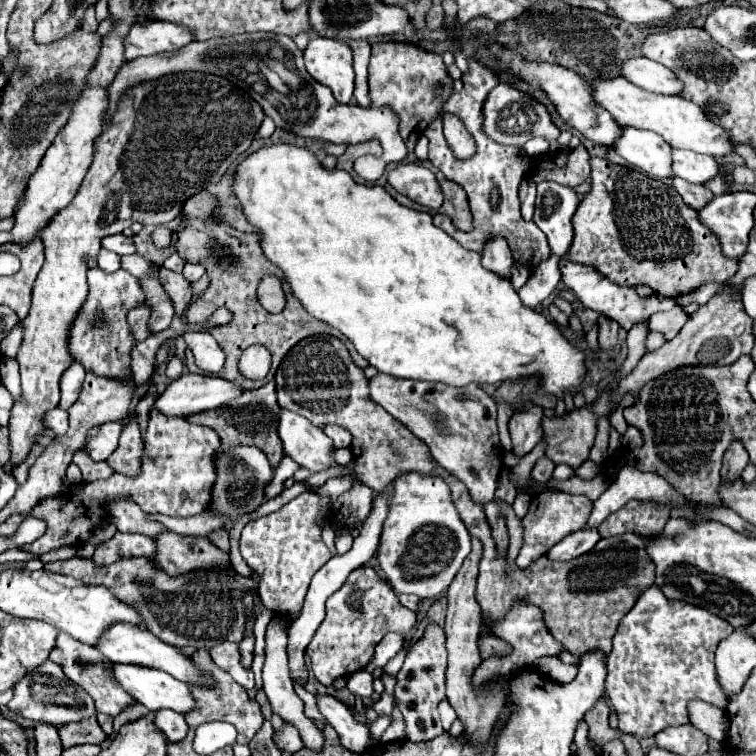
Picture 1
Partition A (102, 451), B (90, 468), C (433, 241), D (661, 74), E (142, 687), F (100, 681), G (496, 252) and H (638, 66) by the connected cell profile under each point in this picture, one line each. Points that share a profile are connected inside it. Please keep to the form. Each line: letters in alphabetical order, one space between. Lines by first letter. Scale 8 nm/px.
A
B
C
D H
E
F
G

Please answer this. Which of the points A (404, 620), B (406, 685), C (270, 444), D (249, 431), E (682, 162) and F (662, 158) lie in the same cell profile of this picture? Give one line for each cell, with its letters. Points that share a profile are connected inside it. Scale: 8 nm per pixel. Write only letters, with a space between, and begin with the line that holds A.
A
B
C D
E
F

